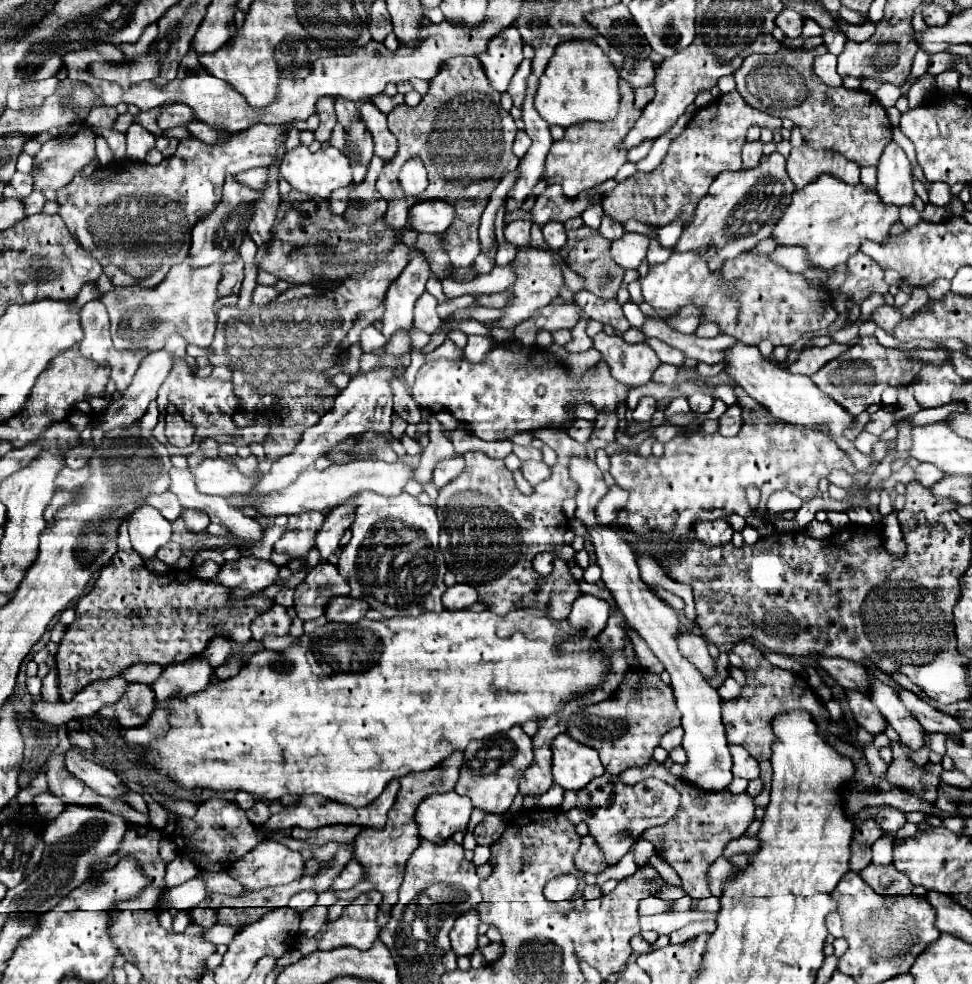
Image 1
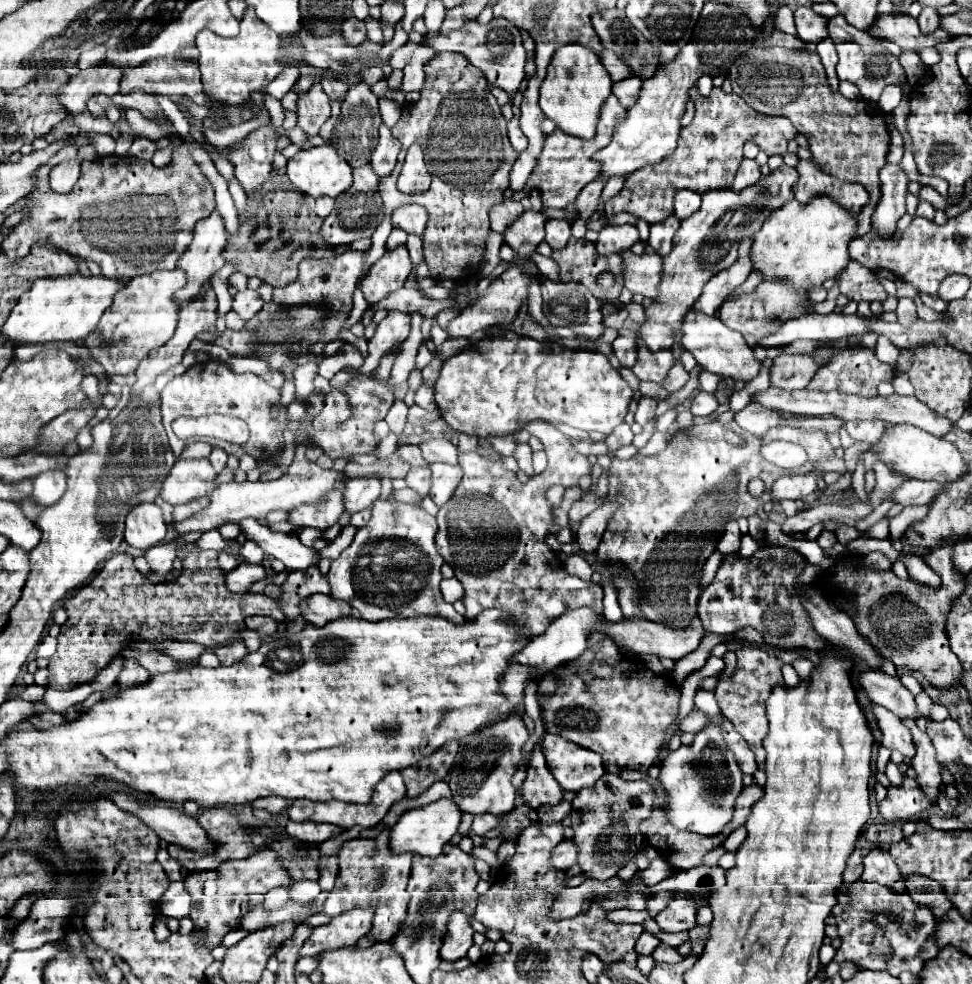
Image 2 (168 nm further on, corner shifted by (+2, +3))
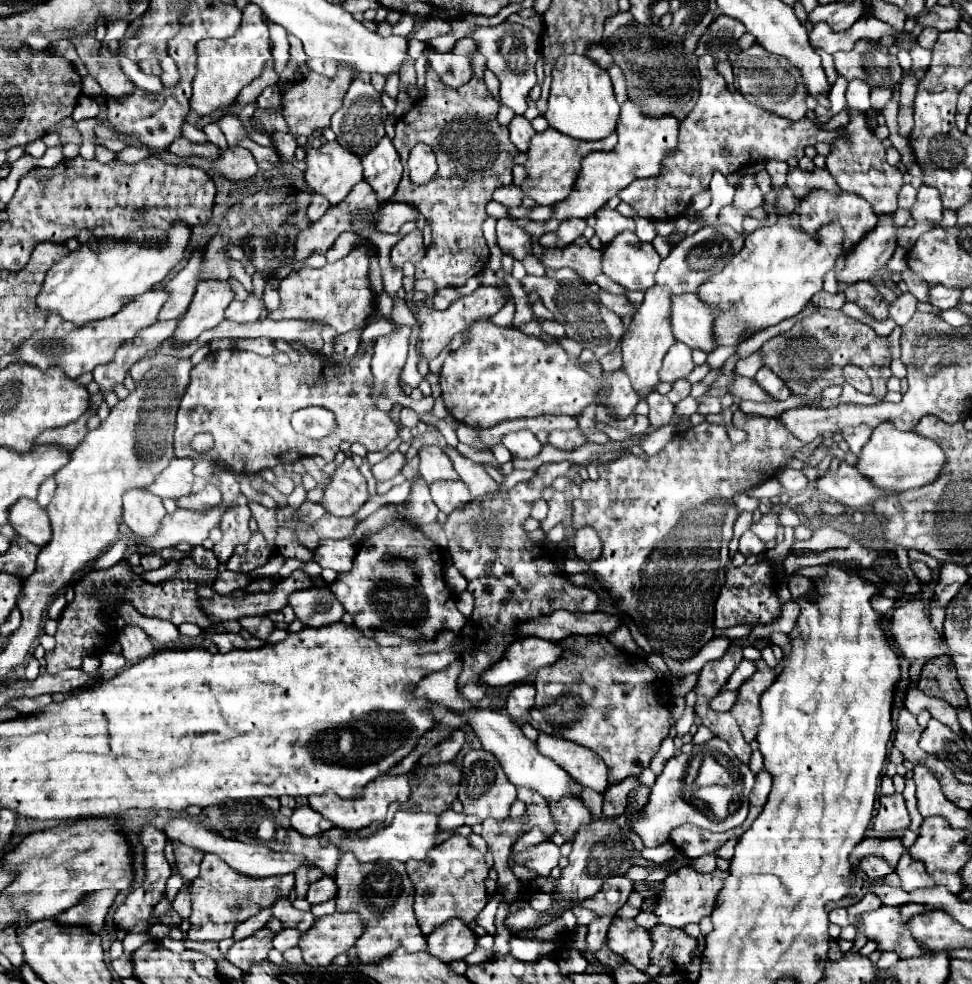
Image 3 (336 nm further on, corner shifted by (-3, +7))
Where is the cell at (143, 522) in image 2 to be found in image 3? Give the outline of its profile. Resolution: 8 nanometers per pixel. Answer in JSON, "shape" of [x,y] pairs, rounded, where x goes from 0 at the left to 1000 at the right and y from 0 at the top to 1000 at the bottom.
{"shape":[[[134,497],[128,501],[128,521],[126,529],[142,544],[154,546],[165,538],[171,523],[167,507],[152,501],[150,497]]]}

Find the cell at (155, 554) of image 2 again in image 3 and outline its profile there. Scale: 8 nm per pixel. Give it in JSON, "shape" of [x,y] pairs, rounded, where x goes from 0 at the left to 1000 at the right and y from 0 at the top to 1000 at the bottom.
{"shape":[[[156,562],[156,564],[146,564],[146,568],[144,568],[144,574],[146,574],[146,578],[163,578],[163,576],[167,576],[171,570],[163,564],[163,562]]]}

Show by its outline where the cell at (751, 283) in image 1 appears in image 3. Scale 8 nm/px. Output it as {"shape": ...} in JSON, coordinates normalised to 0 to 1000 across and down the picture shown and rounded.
{"shape":[[[650,235],[638,237],[621,253],[619,277],[646,296],[665,296],[673,290],[679,259],[671,247],[660,247]]]}

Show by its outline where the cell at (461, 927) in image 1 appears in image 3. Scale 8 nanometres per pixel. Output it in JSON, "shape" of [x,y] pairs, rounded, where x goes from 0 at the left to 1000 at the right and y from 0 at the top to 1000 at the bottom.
{"shape":[[[473,934],[459,936],[457,940],[453,940],[453,944],[449,944],[449,948],[442,948],[438,954],[440,968],[457,979],[473,977],[490,962],[490,948]]]}

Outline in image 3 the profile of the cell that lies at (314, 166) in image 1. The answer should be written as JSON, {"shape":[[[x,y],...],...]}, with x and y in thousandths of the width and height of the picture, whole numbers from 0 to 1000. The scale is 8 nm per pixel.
{"shape":[[[340,143],[315,158],[315,186],[323,196],[333,198],[340,208],[348,208],[372,182],[370,160],[358,155],[348,143]]]}

